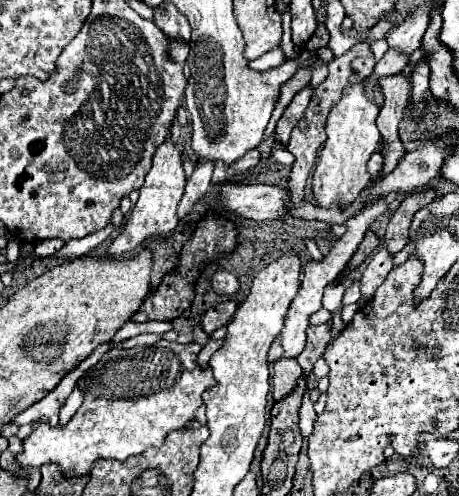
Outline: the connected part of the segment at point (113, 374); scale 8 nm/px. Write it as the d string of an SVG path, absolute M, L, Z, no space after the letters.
M158 340L150 346L134 346L130 350L110 348L100 358L100 362L86 370L84 376L78 380L76 386L84 392L84 402L68 424L58 424L54 428L40 420L32 424L30 436L24 438L24 450L16 454L18 468L12 474L18 478L30 478L32 470L40 470L44 464L56 464L62 470L64 478L74 478L88 474L98 458L126 460L128 456L162 444L164 436L170 430L184 428L186 422L194 418L194 412L202 404L202 392L214 384L212 370L204 372L196 364L196 354L200 352L200 348L202 346L198 346L196 342L180 344L168 340Z

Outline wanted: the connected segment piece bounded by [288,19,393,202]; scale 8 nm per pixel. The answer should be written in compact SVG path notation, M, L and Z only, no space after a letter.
M380 20L378 24L374 24L368 34L366 34L366 40L354 44L346 54L338 56L338 58L332 58L328 62L328 76L326 80L314 90L314 96L306 108L306 114L304 114L304 120L300 120L296 124L296 128L292 130L292 136L290 136L290 142L288 142L288 152L294 154L294 164L292 164L292 170L290 170L290 176L288 176L288 190L290 190L290 196L294 198L294 202L300 202L306 194L306 180L310 176L310 170L314 166L314 160L316 160L316 152L318 148L324 144L326 140L326 128L324 128L324 122L332 110L334 104L338 104L338 100L342 98L344 94L344 88L346 86L356 86L360 82L364 82L370 74L372 74L372 68L376 64L374 56L372 56L372 50L370 50L370 42L372 40L380 40L380 38L386 38L388 30L393 27L390 20Z

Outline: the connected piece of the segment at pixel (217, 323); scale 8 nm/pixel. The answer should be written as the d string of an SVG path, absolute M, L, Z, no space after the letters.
M226 300L226 302L220 302L220 304L212 306L212 308L208 308L206 314L204 314L204 318L202 318L204 332L212 334L214 330L226 326L230 322L230 318L234 316L236 308L238 308L236 300Z

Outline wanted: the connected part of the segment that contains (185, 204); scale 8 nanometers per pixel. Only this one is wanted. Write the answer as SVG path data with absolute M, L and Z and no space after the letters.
M204 162L202 166L198 166L194 170L194 174L190 176L188 184L186 184L186 192L178 204L178 218L182 220L192 208L194 204L208 192L210 188L210 178L212 178L212 170L214 170L214 162Z

